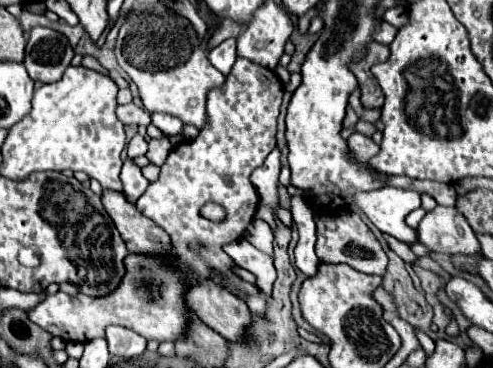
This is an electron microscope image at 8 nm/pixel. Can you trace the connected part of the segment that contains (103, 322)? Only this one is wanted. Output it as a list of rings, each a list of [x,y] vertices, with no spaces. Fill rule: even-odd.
[[[237,57],[231,73],[225,77],[225,83],[207,91],[207,125],[199,129],[195,139],[183,139],[171,149],[165,165],[161,167],[159,179],[149,183],[147,191],[137,201],[137,209],[171,235],[177,257],[161,263],[159,257],[131,253],[125,259],[127,273],[111,295],[87,297],[79,293],[71,297],[57,291],[55,295],[45,295],[37,307],[27,311],[29,319],[49,331],[53,337],[61,337],[67,343],[87,343],[103,337],[109,325],[129,327],[145,339],[157,339],[163,343],[177,341],[189,323],[189,309],[183,303],[189,273],[209,275],[233,295],[259,293],[253,283],[245,283],[231,273],[233,261],[223,251],[223,245],[241,239],[245,227],[251,223],[257,211],[259,195],[249,181],[249,175],[253,169],[261,167],[265,157],[275,149],[277,117],[283,91],[285,87],[277,73],[249,59]],[[207,201],[225,207],[227,217],[223,223],[211,223],[199,215],[199,209]],[[211,269],[221,269],[229,279],[223,281],[215,277]]]

